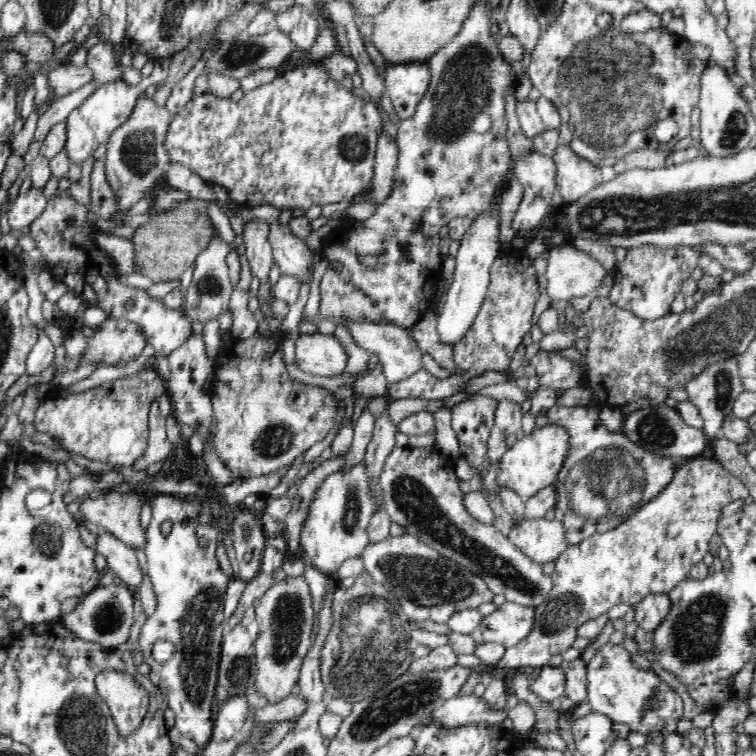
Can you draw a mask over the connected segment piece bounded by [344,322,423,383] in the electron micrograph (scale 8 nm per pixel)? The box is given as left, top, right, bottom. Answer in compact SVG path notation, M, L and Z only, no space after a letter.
M354 322L354 324L344 326L344 328L350 330L350 334L360 348L379 358L384 376L389 383L406 380L422 368L423 353L418 343L413 339L410 328L404 329L394 324L365 324L365 322Z

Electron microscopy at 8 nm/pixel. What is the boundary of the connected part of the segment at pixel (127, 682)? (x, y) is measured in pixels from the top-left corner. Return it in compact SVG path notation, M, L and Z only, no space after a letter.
M104 670L96 676L96 690L108 705L118 733L128 736L142 724L149 708L146 689L129 672Z

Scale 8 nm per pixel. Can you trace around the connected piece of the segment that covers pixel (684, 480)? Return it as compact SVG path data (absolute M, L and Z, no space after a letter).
M697 457L688 460L688 464L674 470L672 480L667 483L651 502L644 504L634 514L630 514L625 522L613 530L595 533L582 540L576 546L569 545L565 553L556 560L556 569L551 575L551 590L547 600L535 607L535 622L522 642L505 650L495 668L518 669L521 666L532 668L543 667L554 654L563 653L572 646L578 637L578 628L586 622L607 614L614 604L633 606L644 596L654 592L668 592L679 582L689 576L690 570L708 554L708 540L716 532L716 518L723 507L735 500L746 499L748 490L738 477L725 469L713 458Z

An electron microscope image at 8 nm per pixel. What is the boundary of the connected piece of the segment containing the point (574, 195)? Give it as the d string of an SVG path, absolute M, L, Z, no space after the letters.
M560 142L552 156L555 164L555 184L565 204L582 198L592 187L602 183L601 168L578 157L570 146Z

